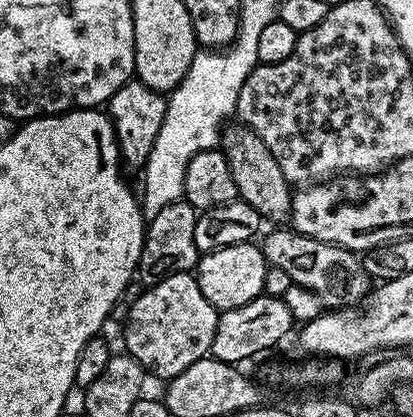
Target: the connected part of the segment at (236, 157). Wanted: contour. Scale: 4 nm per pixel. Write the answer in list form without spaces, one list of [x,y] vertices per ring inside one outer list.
[[[229,124],[221,131],[219,149],[229,162],[231,180],[235,180],[238,199],[251,204],[251,208],[255,208],[255,212],[259,212],[266,223],[284,223],[289,211],[293,209],[291,183],[283,176],[283,168],[279,168],[279,163],[275,161],[275,156],[271,156],[267,144],[263,144],[263,140],[259,140],[259,136],[251,132],[251,128]]]

